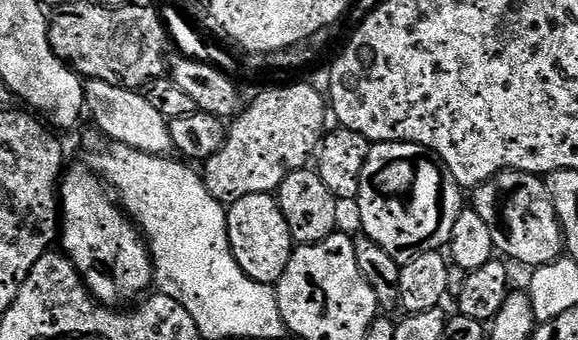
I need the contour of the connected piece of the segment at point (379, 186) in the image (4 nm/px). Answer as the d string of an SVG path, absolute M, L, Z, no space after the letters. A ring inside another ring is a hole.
M374 143L367 153L367 165L363 165L355 206L363 235L381 246L395 262L404 265L417 255L448 248L451 229L455 229L455 221L463 209L461 195L463 188L430 148L418 143Z

